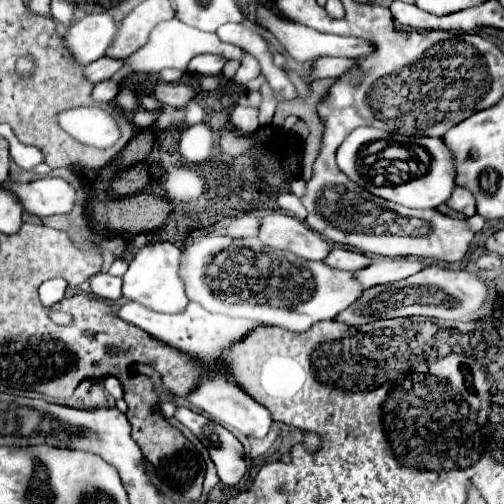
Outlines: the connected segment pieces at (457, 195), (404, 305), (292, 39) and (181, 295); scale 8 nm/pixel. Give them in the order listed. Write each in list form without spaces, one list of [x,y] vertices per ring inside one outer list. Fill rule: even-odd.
[[[456,187],[454,193],[450,195],[450,201],[446,201],[446,205],[454,211],[460,211],[464,213],[466,217],[472,217],[476,213],[476,207],[474,207],[474,197],[468,189],[462,189],[462,187]]]
[[[426,267],[416,275],[402,279],[390,285],[376,285],[374,289],[366,289],[354,305],[346,307],[334,321],[342,321],[346,325],[368,325],[376,319],[396,319],[396,317],[412,317],[426,315],[436,319],[464,319],[468,313],[476,311],[486,299],[486,283],[476,275],[466,271],[448,271],[442,267]]]
[[[254,5],[254,17],[256,17],[256,23],[262,25],[264,29],[268,29],[278,39],[278,43],[288,51],[288,55],[294,61],[300,61],[300,63],[312,61],[312,59],[318,59],[318,57],[350,57],[350,59],[354,59],[354,57],[362,57],[362,55],[372,51],[372,47],[362,39],[338,37],[338,35],[314,31],[314,29],[304,27],[300,23],[292,23],[292,21],[276,15],[274,11],[268,11],[268,7],[264,7],[264,5]]]
[[[154,243],[142,247],[136,257],[130,261],[128,271],[124,273],[122,295],[131,301],[136,301],[145,307],[150,307],[160,313],[182,313],[188,305],[186,287],[178,275],[182,251],[172,243]]]

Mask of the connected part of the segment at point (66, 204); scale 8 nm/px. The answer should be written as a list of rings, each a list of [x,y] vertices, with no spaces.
[[[42,177],[30,183],[8,183],[10,193],[16,193],[20,205],[28,215],[46,217],[56,213],[68,213],[74,205],[74,189],[64,179]]]

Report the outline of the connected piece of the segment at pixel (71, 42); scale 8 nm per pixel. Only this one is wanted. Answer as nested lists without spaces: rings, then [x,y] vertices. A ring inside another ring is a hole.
[[[106,13],[84,15],[62,35],[62,43],[76,63],[88,65],[104,57],[106,47],[116,35],[116,29],[118,25]]]

